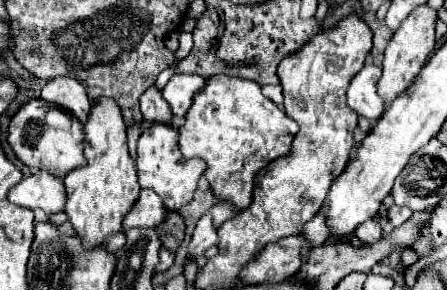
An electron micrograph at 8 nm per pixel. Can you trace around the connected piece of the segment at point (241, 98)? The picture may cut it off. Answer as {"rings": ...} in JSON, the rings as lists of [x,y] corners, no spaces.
{"rings":[[[214,76],[214,80],[206,82],[206,88],[194,98],[194,104],[190,106],[184,124],[178,128],[180,132],[180,150],[184,156],[198,156],[202,158],[208,168],[204,172],[206,180],[210,182],[210,188],[218,200],[234,204],[236,212],[242,212],[250,206],[252,200],[252,186],[254,186],[254,174],[268,166],[272,160],[280,156],[288,156],[292,148],[292,140],[298,134],[298,124],[284,114],[272,100],[268,100],[260,84],[252,80],[242,78],[230,78],[230,76]]]}

